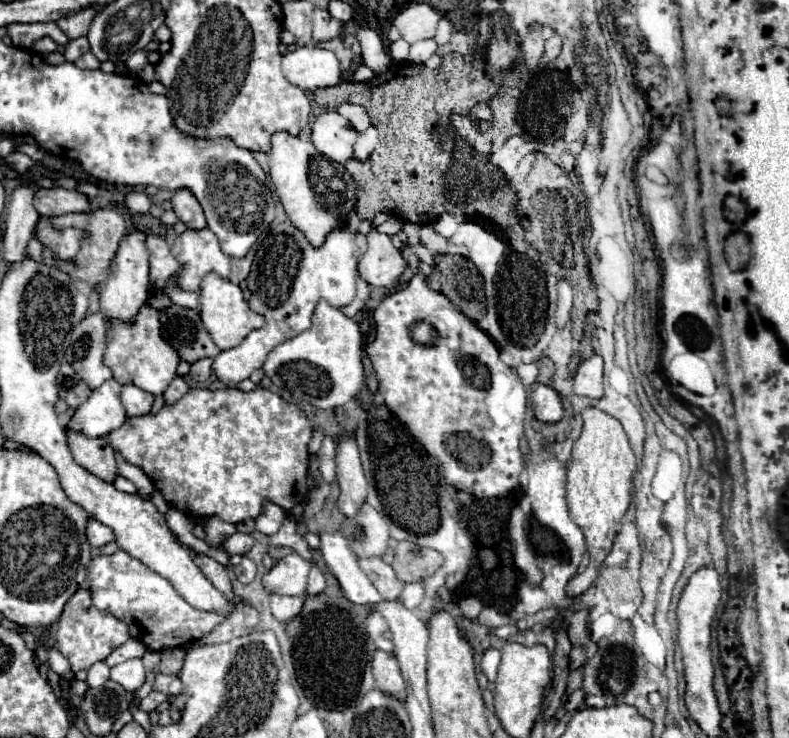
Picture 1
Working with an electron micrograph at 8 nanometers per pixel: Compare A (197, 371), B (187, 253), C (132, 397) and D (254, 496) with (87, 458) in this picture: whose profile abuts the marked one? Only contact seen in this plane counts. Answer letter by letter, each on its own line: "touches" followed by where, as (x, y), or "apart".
A: apart
B: apart
C: apart
D: touches (109, 445)

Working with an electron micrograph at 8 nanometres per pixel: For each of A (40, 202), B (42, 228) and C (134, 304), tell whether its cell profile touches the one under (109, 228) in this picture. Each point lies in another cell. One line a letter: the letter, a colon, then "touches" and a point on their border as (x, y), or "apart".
A: touches (69, 213)
B: touches (64, 230)
C: touches (111, 262)

